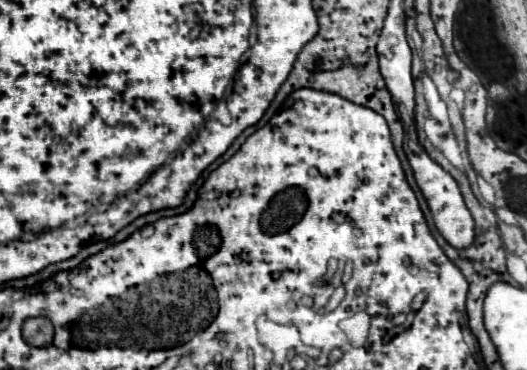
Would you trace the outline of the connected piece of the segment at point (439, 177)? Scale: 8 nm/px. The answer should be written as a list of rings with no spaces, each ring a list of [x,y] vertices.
[[[404,143],[404,153],[410,161],[410,167],[414,169],[416,183],[428,201],[428,207],[432,211],[432,217],[434,217],[434,223],[436,223],[436,229],[440,231],[440,235],[452,247],[458,247],[458,249],[470,247],[470,243],[474,243],[474,219],[464,203],[464,197],[462,197],[454,177],[448,171],[444,171],[436,161],[432,161],[420,143]]]

